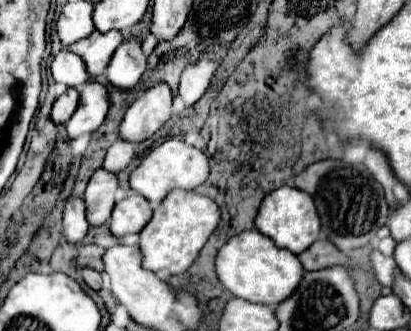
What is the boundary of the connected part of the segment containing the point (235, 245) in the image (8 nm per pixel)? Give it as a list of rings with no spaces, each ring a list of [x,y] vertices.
[[[254,229],[232,237],[218,251],[216,273],[222,285],[234,297],[242,297],[250,303],[266,303],[276,307],[278,303],[282,303],[282,299],[288,299],[298,289],[304,267],[302,263],[298,263],[298,257],[290,253],[290,249],[278,249],[274,241]]]

